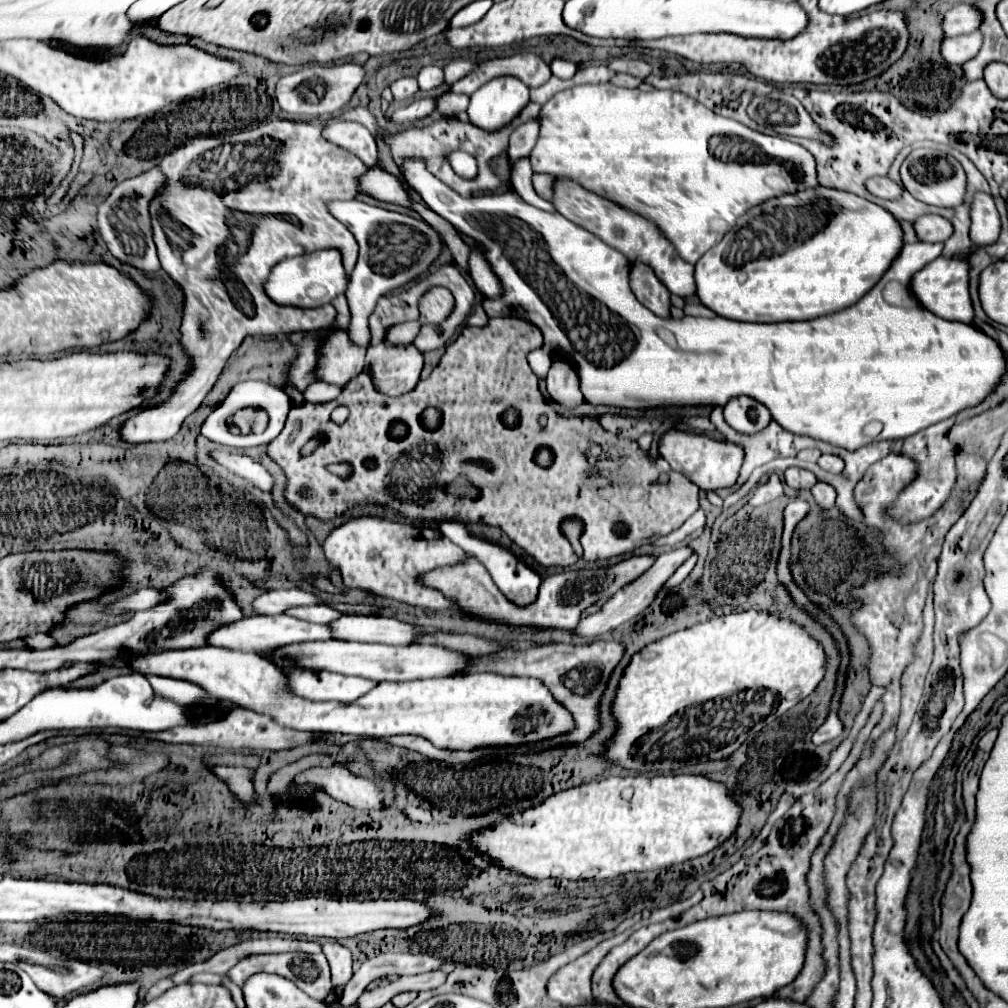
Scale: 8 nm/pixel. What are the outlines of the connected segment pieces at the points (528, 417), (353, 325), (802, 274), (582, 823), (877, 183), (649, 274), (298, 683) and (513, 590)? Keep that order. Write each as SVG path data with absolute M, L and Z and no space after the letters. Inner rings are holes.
M506 315L506 317L492 317L492 319L490 319L490 321L488 321L488 325L486 325L486 327L468 327L468 325L466 325L466 327L464 327L464 329L462 329L462 333L460 333L460 335L458 335L458 339L456 339L456 341L454 341L454 343L452 343L452 345L448 345L448 347L446 347L446 353L444 353L444 357L442 357L442 359L440 359L440 363L438 363L438 365L436 365L436 367L434 367L434 371L432 371L432 373L430 373L430 377L428 377L428 379L420 379L420 381L418 381L418 385L416 385L416 387L414 387L414 389L412 389L412 391L408 391L408 393L406 393L406 395L400 395L400 397L384 397L384 395L382 395L382 393L378 393L378 391L376 391L376 387L374 387L374 385L372 385L372 379L370 379L370 375L368 375L368 373L366 373L366 371L362 371L362 373L360 373L360 375L356 375L356 377L354 377L354 379L352 379L352 381L348 381L348 385L344 385L344 387L342 387L342 393L340 393L340 395L338 395L338 397L336 397L336 399L334 399L334 401L328 401L328 403L322 403L322 405L312 405L312 403L304 403L304 405L302 405L302 407L292 407L292 409L290 409L290 413L288 413L288 419L286 419L286 423L284 423L284 429L282 429L282 433L280 433L280 435L278 435L278 437L276 437L276 439L274 439L274 441L270 441L270 443L268 443L268 445L266 445L266 455L268 455L268 457L270 457L270 459L272 459L272 461L276 461L276 463L278 463L278 465L280 465L280 467L282 467L282 471L284 471L284 475L286 475L286 487L284 487L284 497L286 497L286 503L288 503L288 505L290 505L290 507L294 507L294 509L296 509L296 511L302 511L302 513L304 513L304 515L306 515L306 517L318 517L318 519L320 519L320 521L330 521L330 519L336 519L336 517L340 517L340 515L342 515L342 513L346 513L346 511L348 511L348 509L352 509L352 507L356 507L356 505L372 505L372 503L374 503L374 505L384 505L384 507L388 507L388 509L394 509L394 511L396 511L396 513L398 513L398 515L400 515L400 517L402 517L402 519L406 519L406 521L414 521L414 523L416 523L416 521L436 521L436 523L440 523L440 521L462 521L462 523L486 523L486 525L496 525L496 527L500 527L500 529L502 529L502 531L504 531L504 533L506 533L506 535L508 535L508 537L510 537L510 539L512 539L512 543L516 543L516 545L518 545L518 547L520 547L520 549L522 549L522 551L526 551L526 553L528 553L528 555L532 555L532 557L534 557L534 559L536 559L536 561L538 561L538 563L540 563L540 565L544 565L544 567L570 567L570 565L574 565L574 563L576 563L576 561L578 561L578 555L576 555L576 553L574 553L574 549L572 549L572 545L570 545L570 543L568 543L568 541L564 541L564 533L562 533L562 527L560 527L560 525L562 525L562 521L566 521L566 519L572 519L572 517L576 517L576 519L580 519L580 521L582 521L582 525L584 525L584 527L582 527L582 535L580 535L580 545L582 545L582 549L584 549L584 559L586 559L586 561L602 561L602 559L610 559L610 557L616 557L616 555L622 555L622 553L628 553L628 551L632 551L632 549L636 549L636 547L640 547L640 545L642 545L642 543L644 543L644 541L648 541L648 539L652 539L652 537L662 537L662 535L668 535L668 533L670 533L670 531L674 531L674 529L678 529L678 527L680 527L680 525L682 525L682 523L684 523L684 521L686 521L686 519L688 519L688 517L690 517L690 515L692 515L692 513L694 513L694 511L696 511L696 509L698 509L698 507L700 507L700 505L698 505L698 491L700 491L700 489L698 489L698 487L696 487L696 485L694 485L694 483L692 483L692 481L688 481L688 477L684 477L684 475L682 475L682 473L678 473L678 471L674 471L674 469L672 469L672 467L670 467L670 465L668 465L668 463L666 463L666 461L664 461L664 459L662 459L662 457L658 457L658 459L650 459L650 457L648 457L648 455L646 455L646 453L642 453L642 451L640 451L640 449L638 449L638 445L636 445L636 441L632 441L632 439L618 439L618 437L616 437L616 435L612 435L612 433L606 433L606 431L604 431L604 429L602 429L602 427L600 427L600 425L598 425L598 421L596 421L596 419L590 419L590 417L574 417L574 415L572 415L572 417L568 417L568 415L558 415L558 413L554 413L554 405L552 405L552 403L550 403L550 401L544 401L544 397L542 397L542 395L540 395L540 393L538 393L538 377L536 377L536 375L534 375L534 373L532 373L532 369L530 369L530 365L528 365L528 361L526 361L526 355L528 355L528 353L530 353L530 351L534 351L534 349L536 349L536 345L534 345L534 343L540 343L540 337L542 337L542 333L540 333L540 329L536 329L536 327L534 327L534 325L532 325L532 323L530 323L530 321L526 321L526 319L520 319L520 317L514 317L514 315ZM338 405L346 405L346 407L348 407L348 409L350 409L350 415L348 415L348 419L346 419L346 421L344 421L344 423L342 423L342 425L340 425L340 427L338 427L338 425L336 425L336 423L334 423L334 421L332 421L332 419L330 419L330 413L332 413L332 409L336 409L336 407L338 407ZM426 407L436 407L436 409L440 409L440 411L442 411L442 421L440 421L440 427L438 427L438 429L426 429L426 427L424 427L424 425L422 425L422 421L418 421L418 419L420 419L420 415L422 415L422 411L424 411L424 409L426 409ZM506 409L518 409L518 411L520 411L520 413L518 413L518 423L516 423L516 425L512 425L512 427L508 427L508 423L506 423L506 421L504 421L504 413L506 413ZM394 423L404 423L404 425L406 425L406 427L408 427L408 433L406 433L406 437L404 437L404 439L388 439L388 431L390 431L390 427L392 427L392 425L394 425ZM316 435L324 435L324 441L322 441L322 443L320 443L320 445L318 445L318 447L316 447L316 449L314 449L314 451L312 451L312 455L310 455L310 457L304 457L304 455L302 455L302 453L300 453L300 449L302 449L302 447L304 447L304 443L306 443L306 441L310 441L310 439L312 439L312 437L316 437ZM368 461L374 461L374 467L368 467L368 465L366 465L366 463L368 463ZM330 463L348 463L348 465L350 465L350 467L352 467L352 473L350 473L350 475L348 475L348 477L346 477L346 479L340 479L340 477L336 477L336 475L332 475L332 473L328 473L328 469L326 469L326 465L330 465ZM458 475L464 475L464 477L466 477L466 479L468 479L468 481L470 481L470 483L472 483L472 485L474 485L474 487L476 487L476 489L478 489L478 491L476 491L476 495L474 495L474 491L466 491L466 493L450 493L450 491L448 491L448 485L450 485L450 483L452 483L452 481L454 481L454 479L456 479L456 477L458 477ZM624 489L628 489L628 491L636 491L636 493L640 493L640 497L636 497L636 501L640 501L640 521L630 521L630 523L628 523L628 537L626 537L626 535L622 535L622 537L620 537L620 535L616 535L616 533L614 533L614 525L616 525L616 523L620 523L620 507L618 507L618 503L616 503L616 501L620 501L620 493L624 493Z
M330 201L328 211L334 213L334 217L348 227L348 231L356 237L356 243L360 245L358 261L354 267L354 281L350 277L350 285L346 289L346 299L350 305L350 325L348 335L350 341L356 343L362 349L370 347L370 329L368 329L368 317L374 311L378 299L400 285L412 281L420 273L428 271L428 265L436 261L442 249L440 235L424 221L408 215L408 213L396 213L396 211L384 211L382 207L370 207L362 201Z
M818 185L814 189L798 191L794 195L770 199L770 201L746 211L742 217L738 217L736 225L722 237L722 241L718 245L714 245L712 249L708 249L708 253L704 253L704 257L700 257L700 261L696 263L696 295L704 307L714 311L716 315L722 315L724 319L752 321L752 323L780 323L780 321L814 319L814 317L822 317L822 315L830 315L830 313L836 313L840 309L846 309L848 305L854 305L858 299L862 299L876 285L876 281L880 281L884 271L898 257L900 249L902 249L900 223L886 209L882 209L882 207L878 207L866 199L860 199L852 193Z
M698 775L656 777L608 777L580 787L564 789L546 797L540 805L518 811L500 823L470 833L468 843L476 855L488 857L490 865L532 879L610 879L624 873L652 871L684 863L724 843L738 827L740 805L730 791L716 781Z
M874 177L874 179L868 179L866 181L866 189L874 195L874 197L880 197L880 199L896 199L902 195L902 185L900 183L894 183L890 181L888 177Z
M638 263L630 269L630 289L636 295L636 299L656 315L660 317L670 315L670 293L658 281L650 267Z
M288 671L288 691L308 701L354 701L376 687L378 681L364 677L348 677L330 671Z
M478 539L478 559L486 565L496 587L516 605L528 605L536 599L540 577L522 561L518 561L508 549Z

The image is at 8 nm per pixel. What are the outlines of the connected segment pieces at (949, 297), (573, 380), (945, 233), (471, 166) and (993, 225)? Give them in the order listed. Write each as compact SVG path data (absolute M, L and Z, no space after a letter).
M936 257L928 265L924 265L920 271L912 275L910 291L924 305L924 309L932 311L938 317L944 317L948 321L962 321L972 323L974 309L968 293L968 263L962 259L948 259L948 257Z
M556 357L552 363L552 369L546 377L546 391L548 391L550 401L562 405L568 413L574 411L578 405L582 405L584 401L580 393L578 373L562 357Z
M922 215L914 221L914 233L922 243L944 243L952 235L952 225L940 215Z
M453 151L448 155L453 170L463 178L474 178L477 175L476 159L462 151Z
M976 193L972 203L972 225L970 225L970 239L976 247L992 245L1000 233L1000 217L994 207L994 201L988 193Z

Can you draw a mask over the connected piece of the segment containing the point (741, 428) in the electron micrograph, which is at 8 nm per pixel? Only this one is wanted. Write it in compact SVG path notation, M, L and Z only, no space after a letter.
M734 397L724 407L724 419L734 431L754 435L770 423L770 411L750 397Z

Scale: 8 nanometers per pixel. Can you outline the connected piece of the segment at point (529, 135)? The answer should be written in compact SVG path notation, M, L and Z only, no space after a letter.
M528 121L516 127L510 135L510 147L508 147L510 161L514 163L520 157L528 157L532 147L536 145L536 139L538 139L538 121Z

